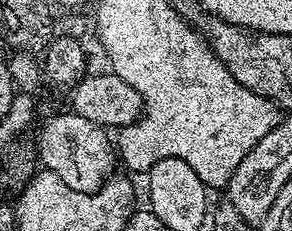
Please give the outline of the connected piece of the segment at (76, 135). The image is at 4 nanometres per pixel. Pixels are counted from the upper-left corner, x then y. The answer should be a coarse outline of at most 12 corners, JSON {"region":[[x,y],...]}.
{"region":[[74,113],[39,131],[39,159],[69,189],[116,174],[106,130]]}

